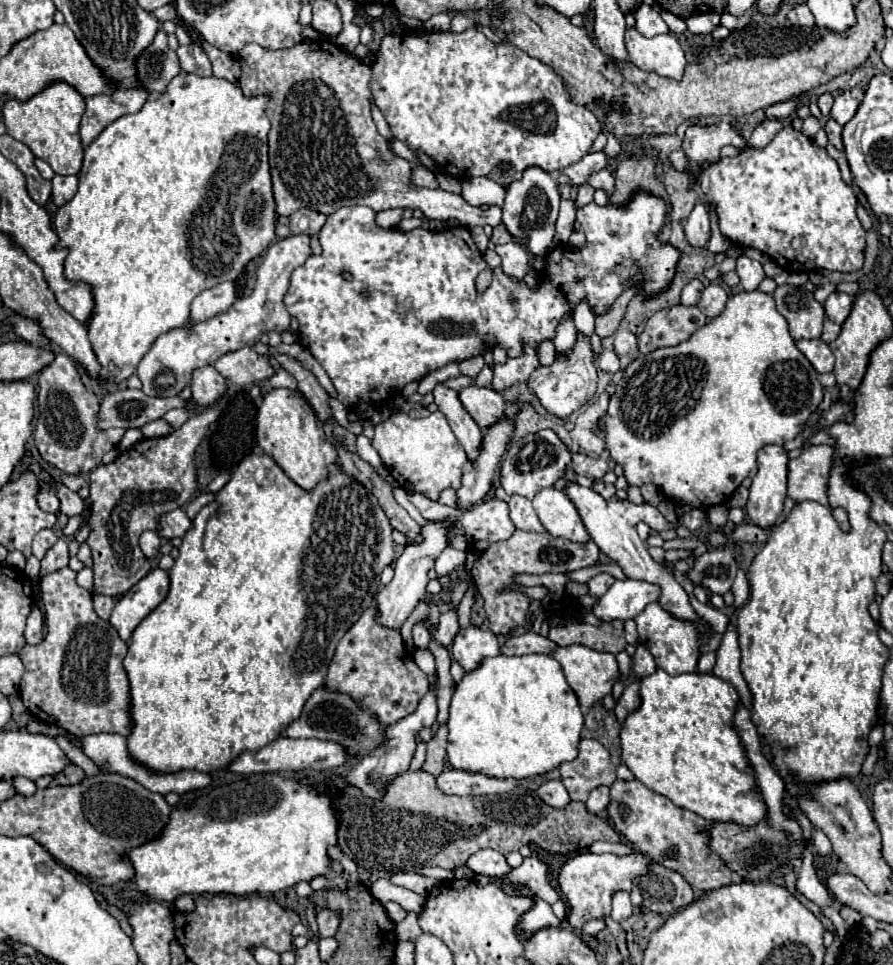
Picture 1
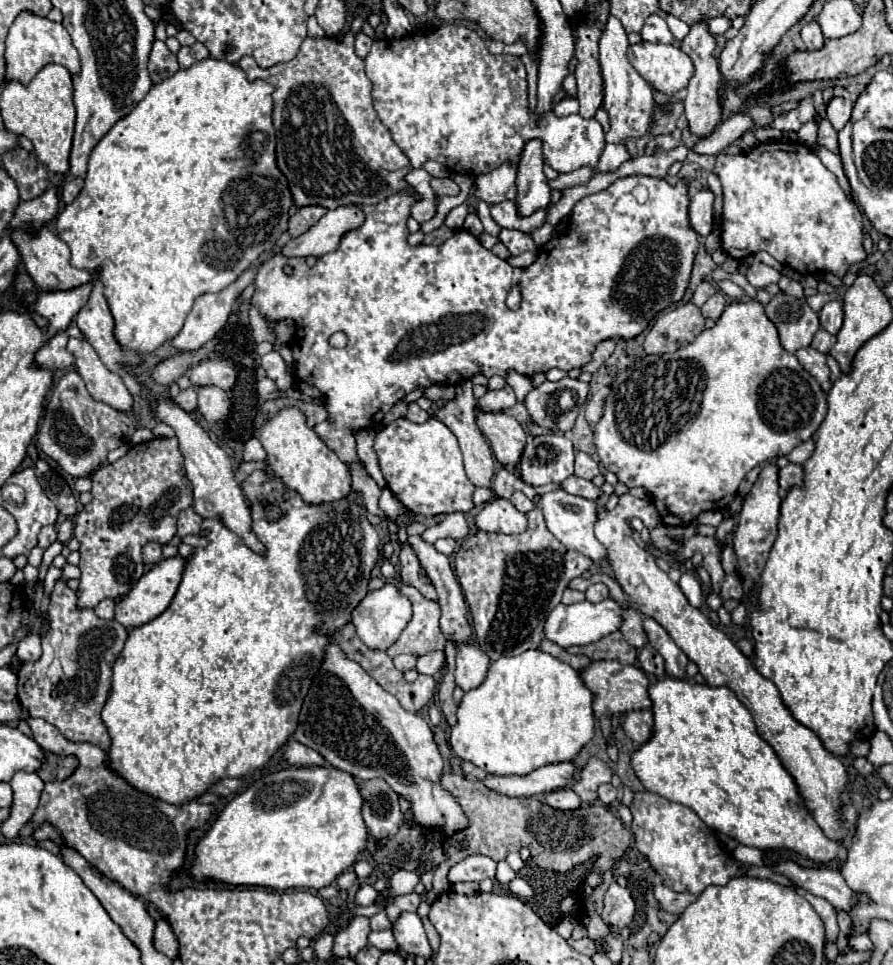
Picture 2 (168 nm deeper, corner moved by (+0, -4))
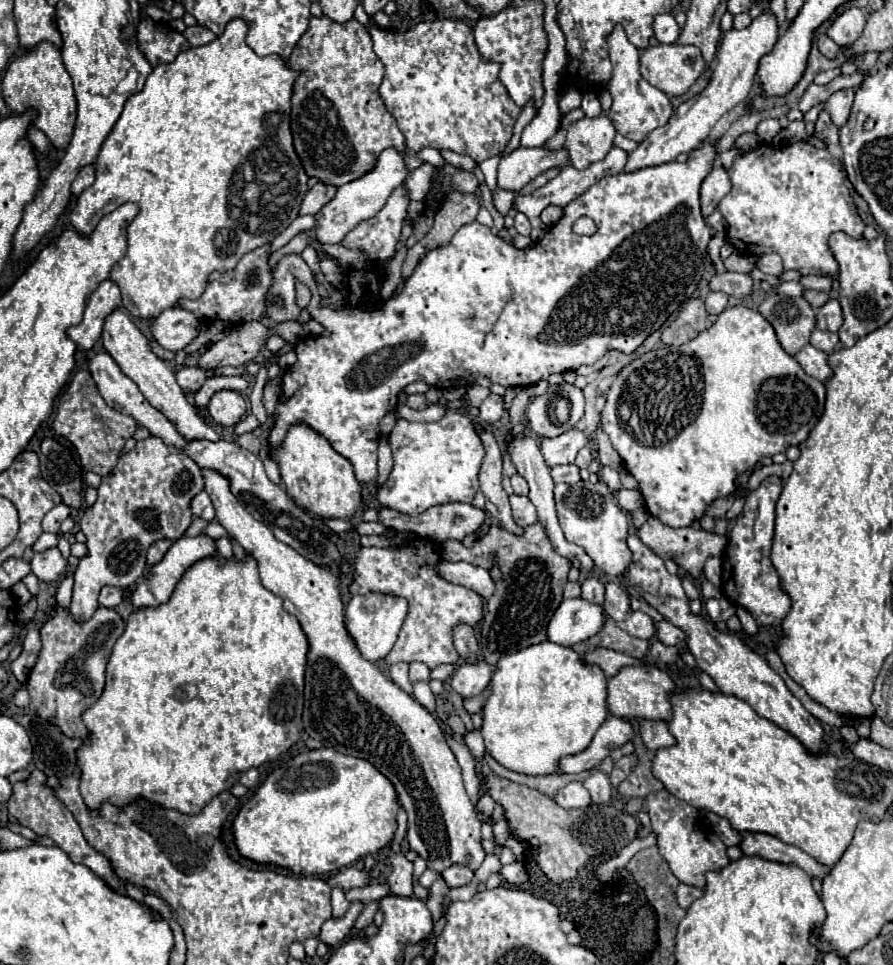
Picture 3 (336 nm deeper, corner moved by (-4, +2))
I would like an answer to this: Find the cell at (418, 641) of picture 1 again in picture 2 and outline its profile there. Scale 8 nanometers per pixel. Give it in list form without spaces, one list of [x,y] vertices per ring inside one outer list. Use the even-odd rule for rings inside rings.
[[[400,654],[400,656],[394,658],[394,666],[404,672],[408,668],[414,668],[416,666],[416,660],[418,660],[418,656],[414,656],[414,654]]]

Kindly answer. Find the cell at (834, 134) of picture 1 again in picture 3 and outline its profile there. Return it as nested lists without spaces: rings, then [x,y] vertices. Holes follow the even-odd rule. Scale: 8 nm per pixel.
[[[822,110],[820,112],[820,116],[818,116],[818,120],[816,120],[816,132],[814,132],[820,140],[824,140],[828,146],[832,144],[838,144],[838,128],[832,124],[832,120],[830,120],[830,116],[828,116],[828,112],[826,110]]]

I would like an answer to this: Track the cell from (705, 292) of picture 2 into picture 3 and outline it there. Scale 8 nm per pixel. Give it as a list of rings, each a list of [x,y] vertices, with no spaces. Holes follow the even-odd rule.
[[[738,272],[716,274],[710,280],[710,290],[720,290],[732,298],[742,300],[752,292],[752,278],[748,274],[738,274]]]

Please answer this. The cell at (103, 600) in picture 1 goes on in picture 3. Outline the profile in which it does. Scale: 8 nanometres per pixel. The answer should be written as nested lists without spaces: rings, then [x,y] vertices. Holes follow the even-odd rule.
[[[104,586],[100,592],[100,604],[106,608],[114,608],[122,602],[122,590],[114,586]]]

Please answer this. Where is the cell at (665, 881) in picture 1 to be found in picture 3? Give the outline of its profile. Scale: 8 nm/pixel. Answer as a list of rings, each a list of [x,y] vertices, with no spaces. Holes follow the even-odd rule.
[[[678,886],[678,890],[676,890],[676,898],[678,898],[678,904],[682,906],[682,908],[690,908],[690,904],[696,900],[696,898],[700,898],[704,892],[700,890],[700,888],[696,888],[696,886]]]

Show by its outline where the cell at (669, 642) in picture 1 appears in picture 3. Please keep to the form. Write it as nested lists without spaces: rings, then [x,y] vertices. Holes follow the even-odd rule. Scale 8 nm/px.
[[[668,620],[658,622],[658,624],[656,624],[656,630],[658,630],[658,632],[656,632],[658,640],[660,640],[660,642],[664,642],[666,646],[678,646],[678,644],[682,644],[682,646],[684,646],[686,634],[684,634],[678,626],[670,624]]]

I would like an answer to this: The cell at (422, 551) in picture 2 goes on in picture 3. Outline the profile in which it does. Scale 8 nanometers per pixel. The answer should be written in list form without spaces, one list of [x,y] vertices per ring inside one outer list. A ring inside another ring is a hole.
[[[460,624],[454,628],[454,646],[458,654],[464,658],[464,662],[476,662],[478,660],[478,642],[474,636],[474,630],[466,624]]]

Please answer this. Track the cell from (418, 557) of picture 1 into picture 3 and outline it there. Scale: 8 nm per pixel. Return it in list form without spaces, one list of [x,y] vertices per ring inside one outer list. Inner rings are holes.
[[[370,592],[364,596],[352,596],[352,600],[346,606],[344,624],[348,634],[354,638],[354,644],[358,646],[358,650],[362,650],[360,654],[370,662],[378,662],[392,650],[398,638],[398,632],[402,628],[402,622],[406,618],[406,612],[408,612],[408,602],[404,598]]]

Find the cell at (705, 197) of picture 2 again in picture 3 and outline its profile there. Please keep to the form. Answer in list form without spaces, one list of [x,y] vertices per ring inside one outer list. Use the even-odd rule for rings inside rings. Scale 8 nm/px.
[[[718,166],[714,168],[702,182],[702,188],[700,188],[700,206],[702,206],[702,216],[708,218],[718,202],[730,192],[732,184],[730,184],[730,176],[728,176],[728,170]]]

